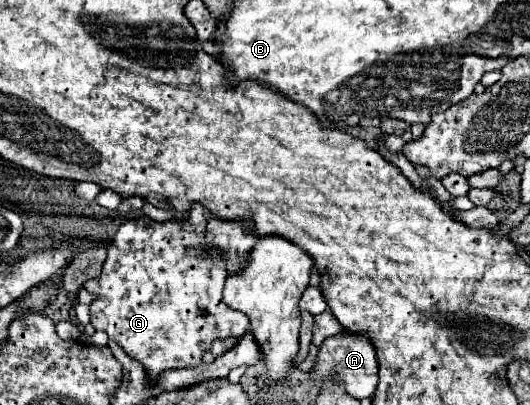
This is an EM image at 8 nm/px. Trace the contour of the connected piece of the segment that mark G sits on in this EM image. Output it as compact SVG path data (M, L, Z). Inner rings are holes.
M192 204L184 218L172 218L166 222L154 222L148 216L130 218L116 232L100 278L92 278L84 284L88 292L96 294L96 300L90 304L92 326L106 332L108 338L122 346L130 358L142 362L148 382L154 386L164 370L198 366L202 362L202 354L210 350L216 338L240 338L248 330L248 316L230 308L222 300L226 274L224 254L206 244L202 204Z

